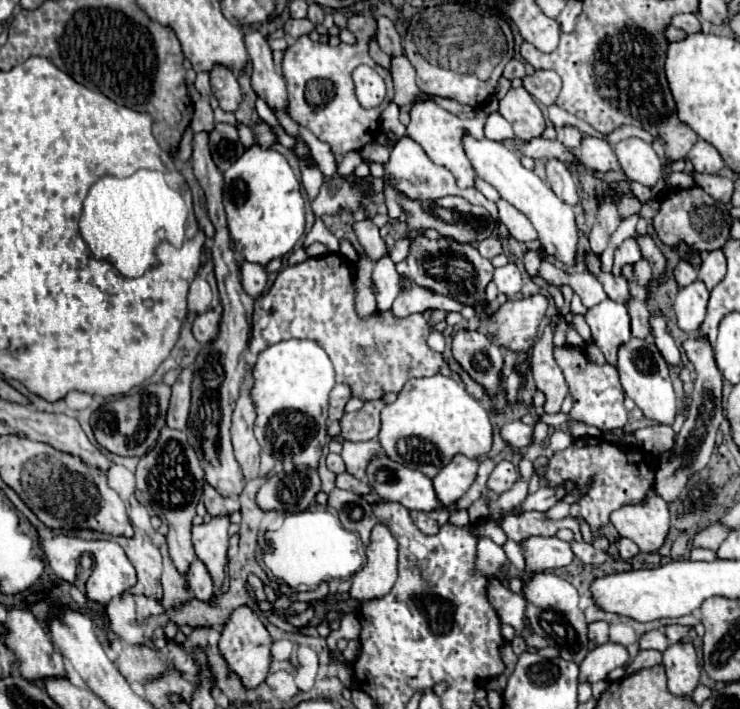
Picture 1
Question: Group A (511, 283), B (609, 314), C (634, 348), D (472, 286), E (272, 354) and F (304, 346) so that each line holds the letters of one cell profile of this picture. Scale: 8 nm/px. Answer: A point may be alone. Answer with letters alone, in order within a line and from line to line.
A
B
C
D
E F

